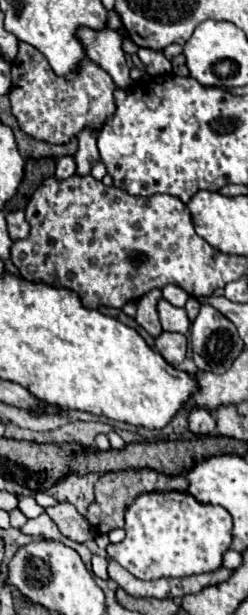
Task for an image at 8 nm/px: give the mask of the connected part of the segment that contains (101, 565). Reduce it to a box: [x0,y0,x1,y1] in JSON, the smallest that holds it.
[92,556,110,580]

